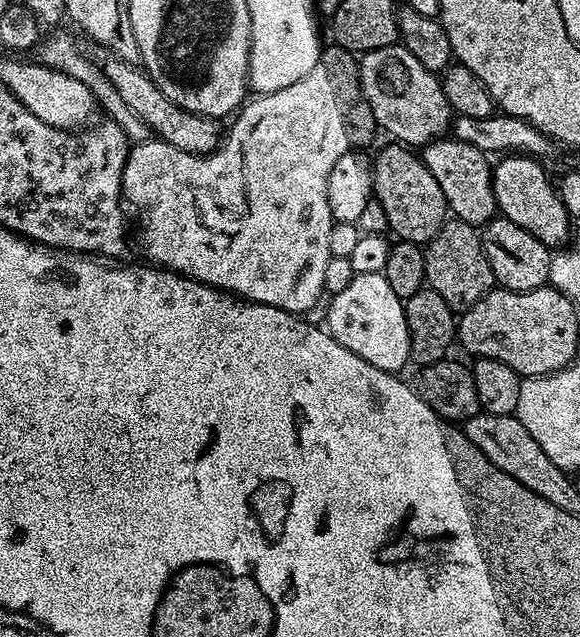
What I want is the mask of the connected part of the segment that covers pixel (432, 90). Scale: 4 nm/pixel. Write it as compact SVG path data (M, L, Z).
M395 44L388 48L365 51L358 64L358 79L368 100L368 108L372 108L377 129L387 130L394 137L391 139L395 143L407 148L421 148L435 138L443 137L451 129L452 111L442 91L439 75L433 70L424 68L424 64L420 64L420 60L416 60L416 56L412 56L412 52L408 52L405 46Z

